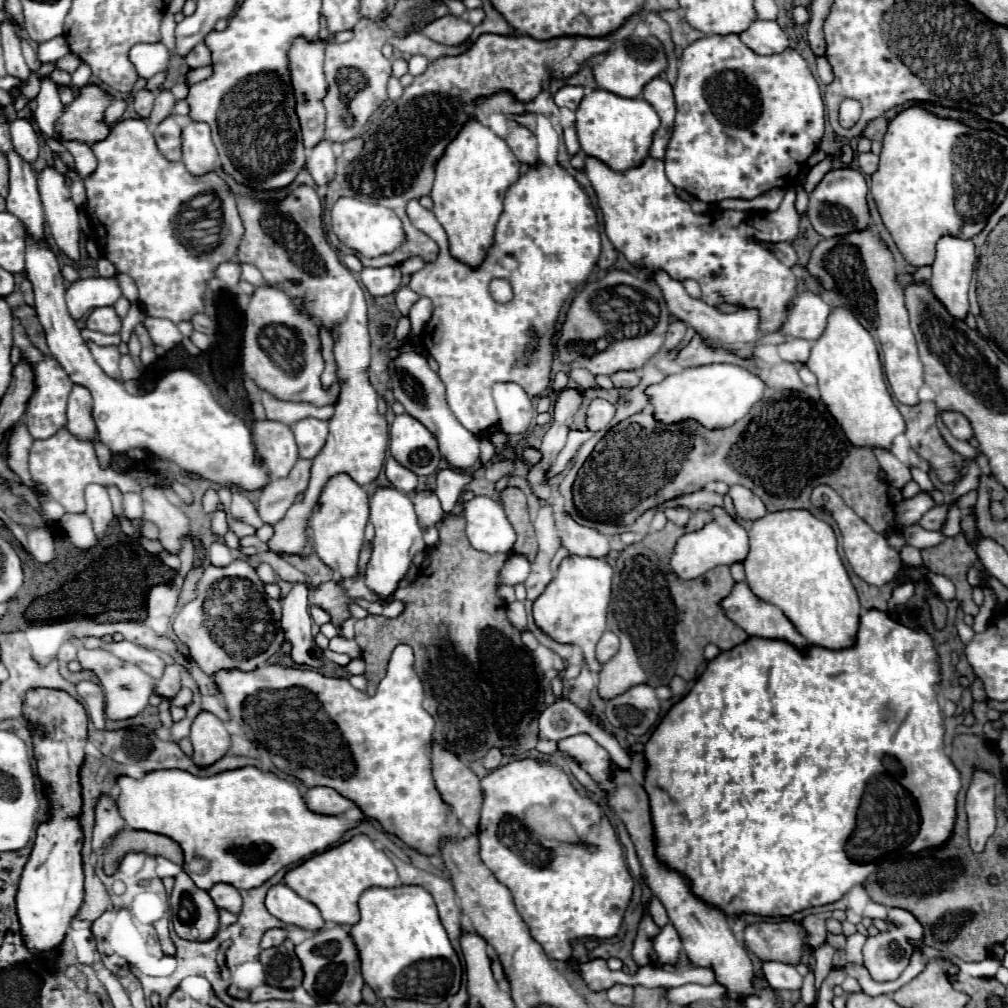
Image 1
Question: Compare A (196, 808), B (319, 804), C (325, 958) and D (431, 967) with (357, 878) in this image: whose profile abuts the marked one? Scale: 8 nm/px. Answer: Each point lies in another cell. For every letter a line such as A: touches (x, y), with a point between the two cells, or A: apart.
A: touches (318, 852)
B: apart
C: touches (338, 924)
D: touches (359, 899)

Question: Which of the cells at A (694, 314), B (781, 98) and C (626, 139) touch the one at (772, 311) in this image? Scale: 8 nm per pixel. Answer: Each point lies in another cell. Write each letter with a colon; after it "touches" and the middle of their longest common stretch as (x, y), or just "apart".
A: touches (758, 317)
B: touches (667, 177)
C: touches (611, 168)

